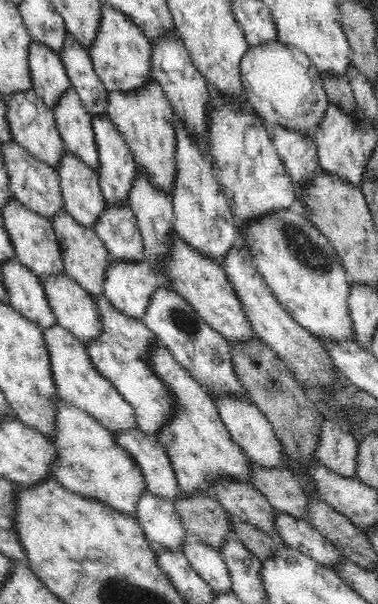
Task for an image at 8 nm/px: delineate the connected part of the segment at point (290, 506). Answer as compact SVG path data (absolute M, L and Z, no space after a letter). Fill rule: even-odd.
M251 461L250 472L250 482L267 497L275 510L308 521L307 492L290 469L266 469Z

